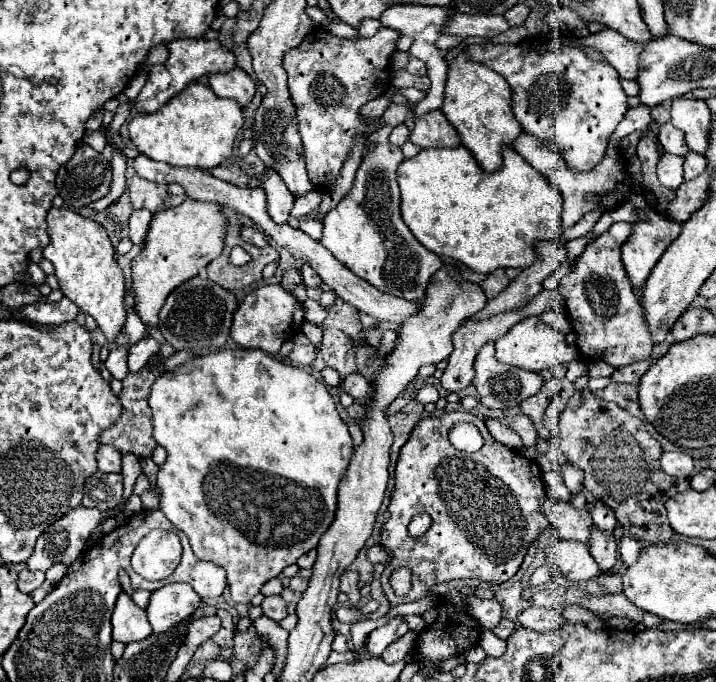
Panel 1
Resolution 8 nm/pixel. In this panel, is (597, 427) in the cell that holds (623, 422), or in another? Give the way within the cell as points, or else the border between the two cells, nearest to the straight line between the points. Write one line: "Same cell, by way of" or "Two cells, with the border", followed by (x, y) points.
Same cell, by way of (610, 422)

